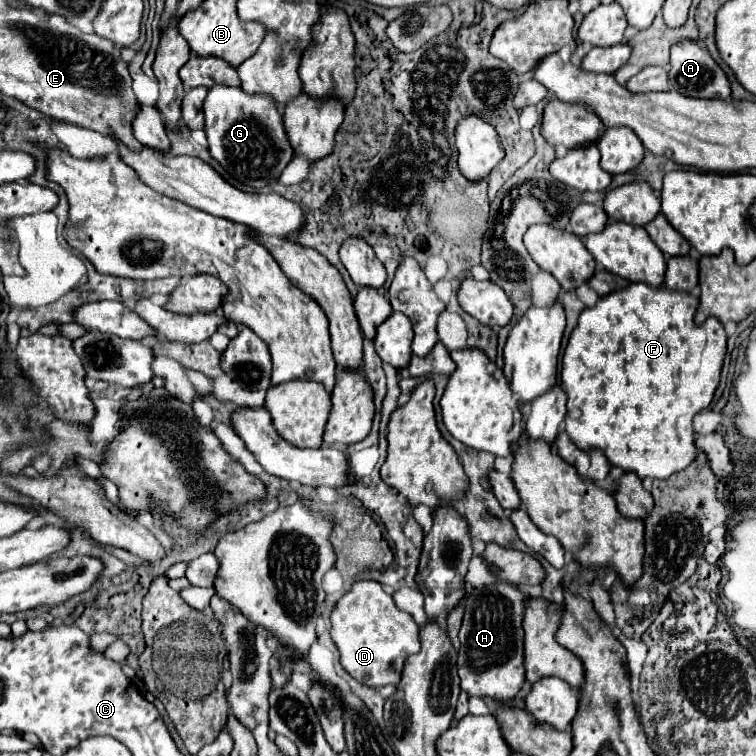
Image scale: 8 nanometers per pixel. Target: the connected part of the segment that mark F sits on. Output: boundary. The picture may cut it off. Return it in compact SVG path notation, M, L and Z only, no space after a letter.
M632 283L580 313L562 357L560 375L562 389L568 395L564 431L580 449L602 449L612 465L632 471L640 479L668 479L696 461L692 417L712 403L726 355L722 323L708 317L702 325L694 325L696 309L698 299L690 293Z

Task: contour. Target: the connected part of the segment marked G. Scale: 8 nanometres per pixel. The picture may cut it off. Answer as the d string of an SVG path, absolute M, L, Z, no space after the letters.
M218 83L208 91L204 101L206 137L210 155L240 183L250 187L264 187L280 177L284 167L292 161L292 145L284 131L282 113L270 95L246 93L242 87L228 87Z

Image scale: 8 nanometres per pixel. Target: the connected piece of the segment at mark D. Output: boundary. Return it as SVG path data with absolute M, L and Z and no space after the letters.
M356 581L352 585L352 589L340 597L340 601L336 603L332 615L330 615L330 621L332 621L332 629L330 629L330 635L332 635L332 641L336 643L338 651L340 651L340 663L342 667L360 683L368 685L368 687L384 687L388 683L392 685L398 685L400 681L400 675L402 675L402 667L404 667L404 661L410 657L410 655L416 655L420 651L420 629L414 621L414 617L406 611L400 611L392 599L392 595L388 595L382 585L378 581Z

